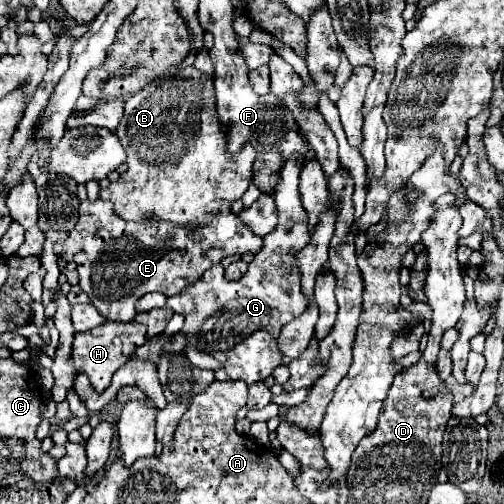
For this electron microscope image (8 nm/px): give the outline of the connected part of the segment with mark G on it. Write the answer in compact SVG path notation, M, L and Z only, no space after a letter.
M291 155L281 169L281 179L273 193L279 223L273 233L263 237L263 249L255 253L247 275L243 275L239 281L227 281L225 269L220 264L203 273L199 281L191 283L183 293L167 301L175 313L185 317L181 333L149 339L137 349L133 359L151 361L158 366L161 353L183 353L187 347L193 347L219 359L233 381L241 379L251 385L265 381L273 373L283 359L277 347L281 327L307 309L307 299L301 293L299 271L295 267L297 253L311 239L307 229L307 213L299 197L299 171L301 167L297 165L297 155Z

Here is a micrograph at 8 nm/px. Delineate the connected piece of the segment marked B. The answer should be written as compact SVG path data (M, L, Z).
M185 67L173 75L159 77L125 101L117 137L127 153L127 171L121 173L97 199L111 201L115 213L125 221L171 221L177 225L201 225L205 215L213 213L219 201L239 201L251 183L255 149L245 145L235 157L225 149L225 131L219 127L215 111L213 79L195 67Z

